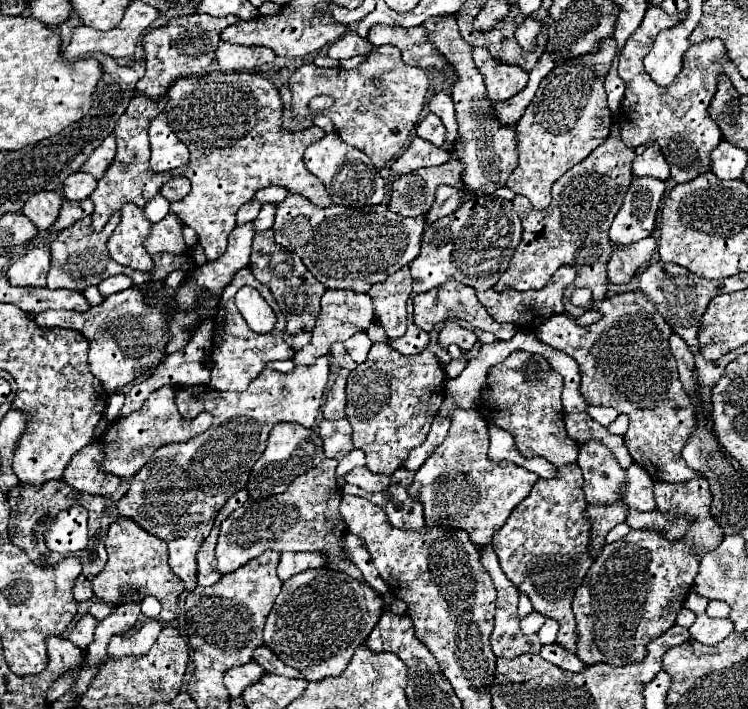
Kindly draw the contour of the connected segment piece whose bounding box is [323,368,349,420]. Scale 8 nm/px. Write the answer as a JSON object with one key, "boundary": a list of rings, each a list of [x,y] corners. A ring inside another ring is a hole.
{"boundary":[[[341,370],[333,388],[329,390],[327,394],[327,400],[325,400],[325,412],[323,416],[327,420],[339,420],[339,418],[345,418],[345,406],[347,406],[347,398],[345,398],[345,384],[347,384],[347,376],[349,376],[349,370]]]}

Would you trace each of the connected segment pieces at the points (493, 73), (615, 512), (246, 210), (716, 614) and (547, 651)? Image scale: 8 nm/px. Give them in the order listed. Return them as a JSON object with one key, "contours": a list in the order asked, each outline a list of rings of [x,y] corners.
{"contours":[[[[473,48],[473,62],[483,74],[487,98],[491,102],[505,102],[527,86],[529,74],[525,70],[493,60],[485,48]]],[[[615,502],[611,506],[587,506],[587,514],[589,514],[589,522],[591,522],[589,552],[591,552],[591,556],[597,556],[605,544],[607,532],[613,526],[625,522],[627,506],[623,506],[623,502]]],[[[253,198],[251,202],[247,202],[245,206],[241,206],[241,208],[239,208],[239,212],[237,212],[237,224],[247,224],[247,222],[253,222],[253,220],[257,218],[259,210],[261,210],[261,202]]],[[[711,600],[709,608],[707,608],[707,616],[711,616],[711,618],[727,618],[729,616],[729,606],[725,602]]],[[[551,644],[551,646],[543,646],[541,648],[541,658],[545,658],[547,662],[569,670],[569,672],[577,672],[577,670],[585,670],[585,664],[579,662],[579,658],[575,654],[569,654],[563,646],[559,644]]]]}

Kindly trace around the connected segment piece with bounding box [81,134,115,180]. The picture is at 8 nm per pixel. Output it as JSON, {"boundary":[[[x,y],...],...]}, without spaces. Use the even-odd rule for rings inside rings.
{"boundary":[[[111,134],[111,136],[107,136],[105,142],[89,156],[89,160],[81,166],[81,170],[87,172],[87,174],[91,174],[91,176],[95,176],[95,178],[99,180],[99,178],[103,178],[107,166],[113,162],[113,158],[115,158],[115,136]]]}

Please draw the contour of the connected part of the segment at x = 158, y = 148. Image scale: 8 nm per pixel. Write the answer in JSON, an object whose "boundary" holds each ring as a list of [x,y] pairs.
{"boundary":[[[159,114],[149,126],[151,138],[151,168],[155,172],[169,172],[189,162],[189,150],[167,126],[165,114]]]}

